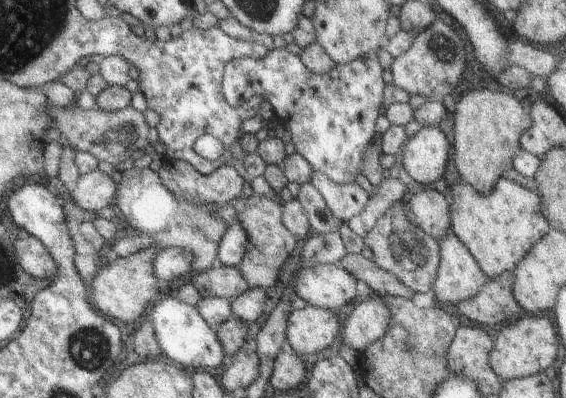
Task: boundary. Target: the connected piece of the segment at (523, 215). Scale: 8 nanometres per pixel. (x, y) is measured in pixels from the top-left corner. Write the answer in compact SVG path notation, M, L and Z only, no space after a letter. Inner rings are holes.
M499 177L485 195L463 182L453 184L450 189L450 229L488 279L512 271L531 246L550 229L540 213L539 195L513 180Z

